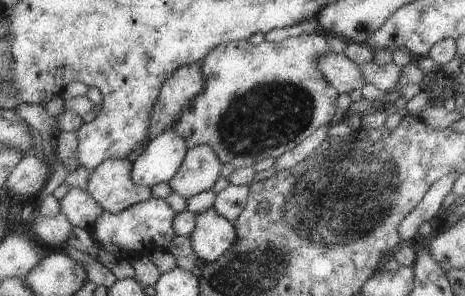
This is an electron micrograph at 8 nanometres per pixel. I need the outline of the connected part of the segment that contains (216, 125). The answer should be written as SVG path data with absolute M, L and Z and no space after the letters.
M320 27L312 34L289 37L281 42L261 42L253 45L246 40L216 46L201 60L204 89L183 107L171 126L186 140L190 149L209 145L223 165L234 168L251 167L264 158L277 158L295 148L311 136L320 126L339 120L338 98L340 92L323 76L316 60L331 51L326 39L329 34Z

